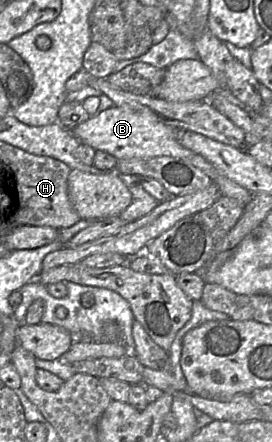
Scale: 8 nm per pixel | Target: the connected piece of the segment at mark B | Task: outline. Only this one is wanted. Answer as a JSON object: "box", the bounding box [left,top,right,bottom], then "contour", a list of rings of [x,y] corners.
{"box":[70,106,252,206],"contour":[[[113,106],[90,116],[88,120],[75,126],[70,131],[81,143],[91,146],[96,151],[107,152],[118,160],[164,155],[187,160],[209,176],[219,186],[223,196],[234,198],[239,204],[245,206],[252,198],[250,191],[220,174],[203,156],[183,147],[177,139],[177,127],[150,109]]]}

